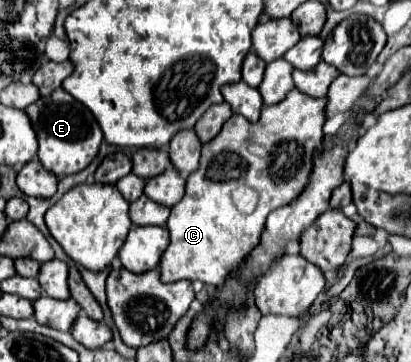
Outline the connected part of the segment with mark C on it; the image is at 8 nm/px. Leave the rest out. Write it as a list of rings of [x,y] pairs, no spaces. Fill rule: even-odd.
[[[291,89],[281,103],[265,105],[257,123],[249,123],[243,115],[233,115],[225,121],[221,133],[203,145],[201,165],[187,177],[185,195],[167,219],[171,243],[165,255],[161,255],[163,283],[199,279],[219,287],[227,273],[243,263],[259,243],[267,215],[291,203],[307,185],[313,167],[313,149],[323,145],[325,105],[327,99],[313,99]],[[239,185],[249,185],[259,193],[257,209],[251,215],[239,213],[231,199],[231,191]]]

